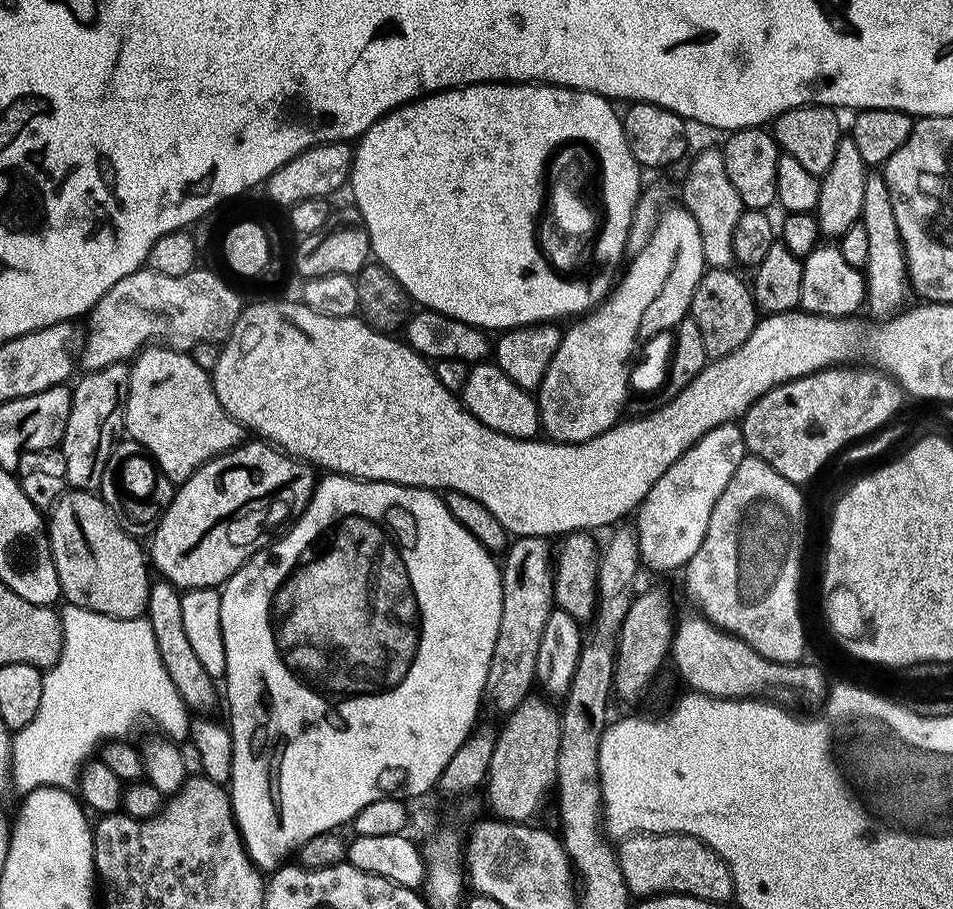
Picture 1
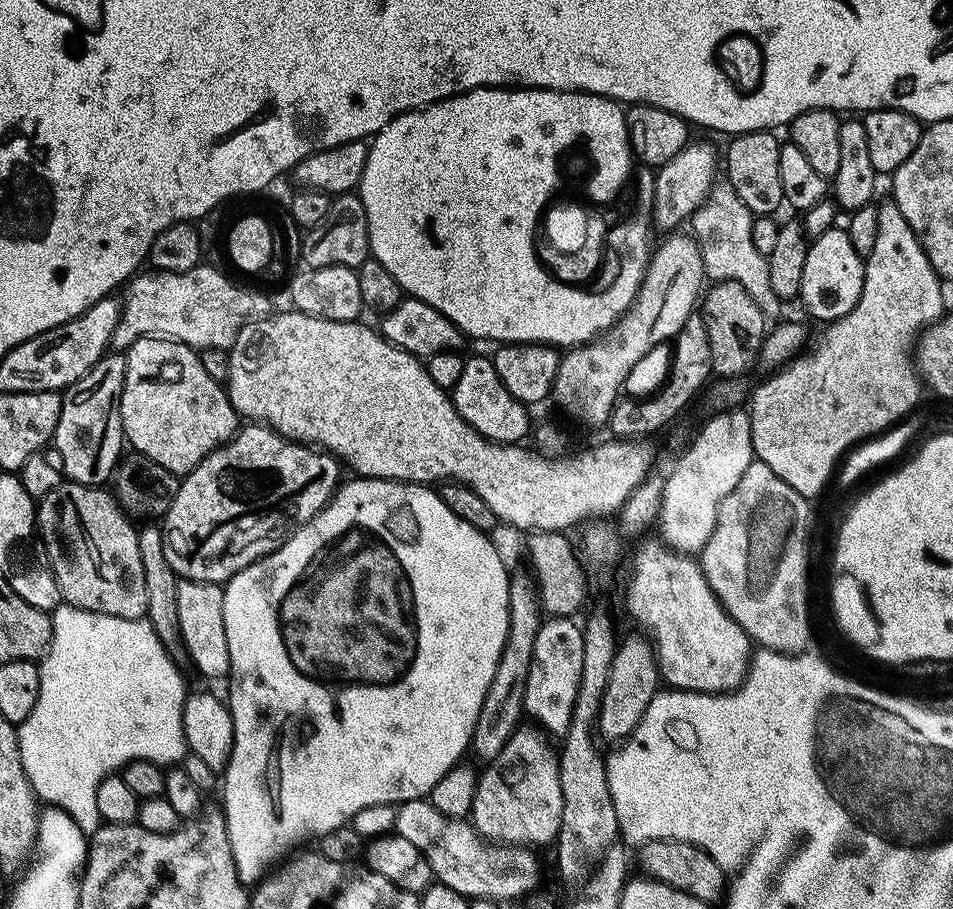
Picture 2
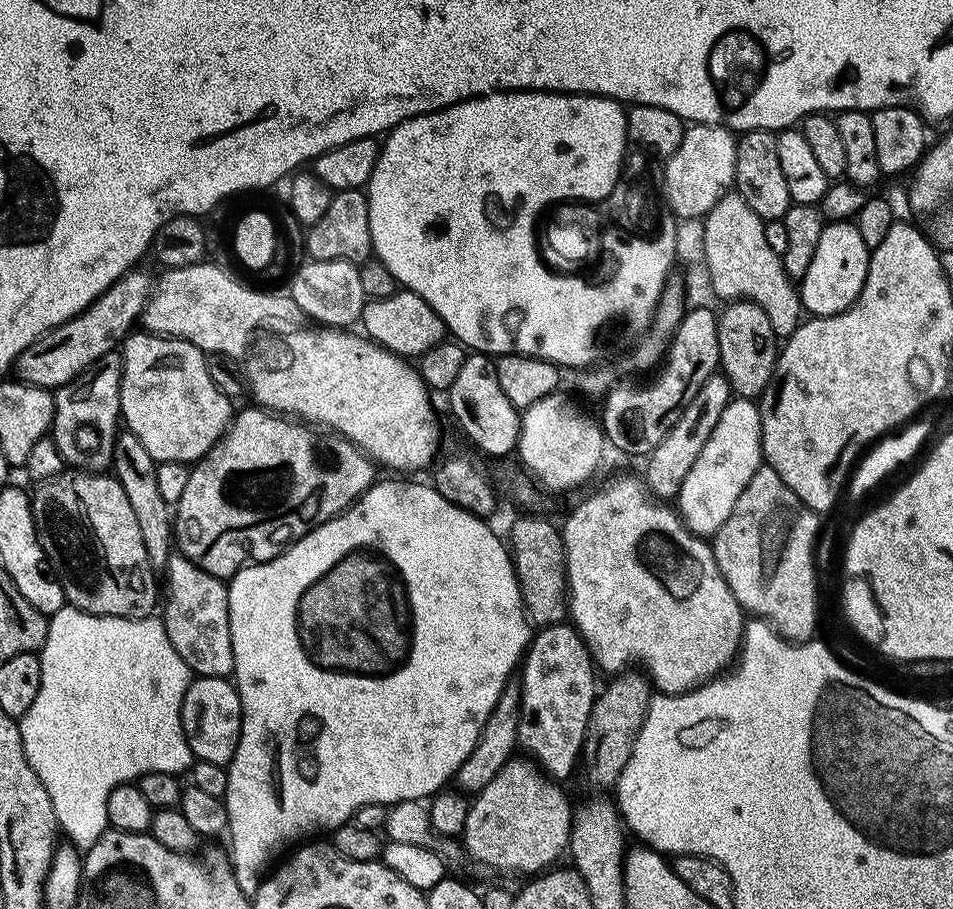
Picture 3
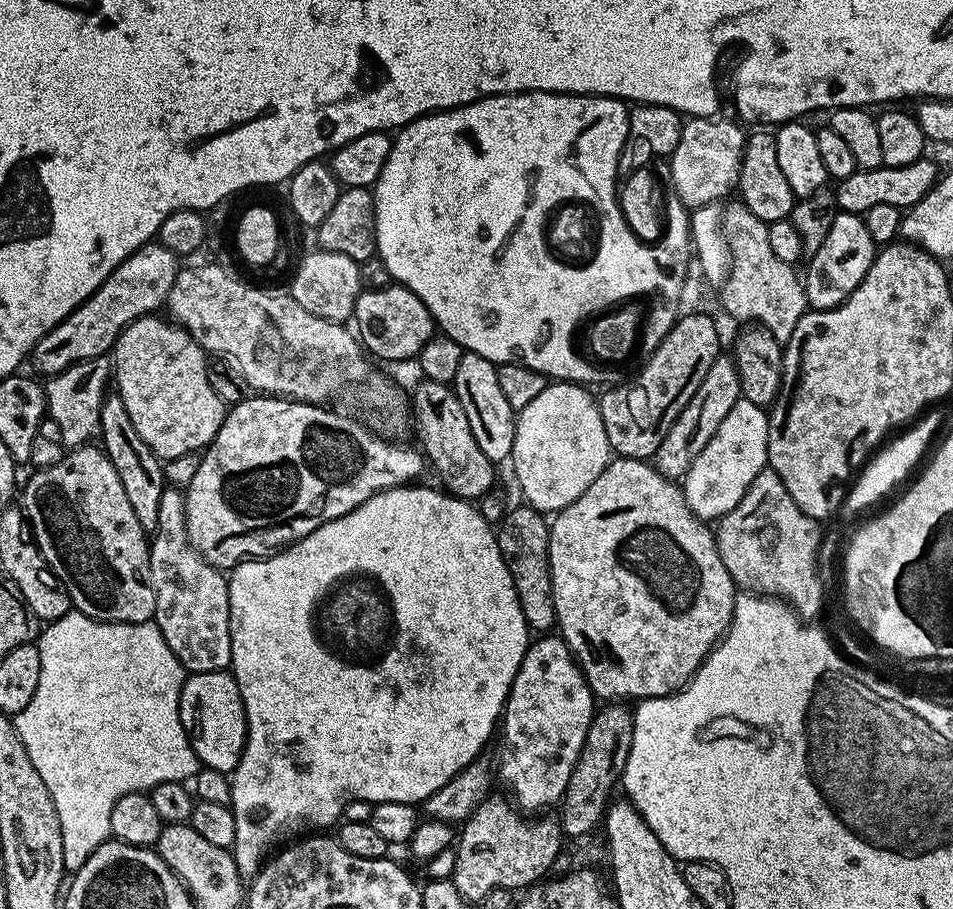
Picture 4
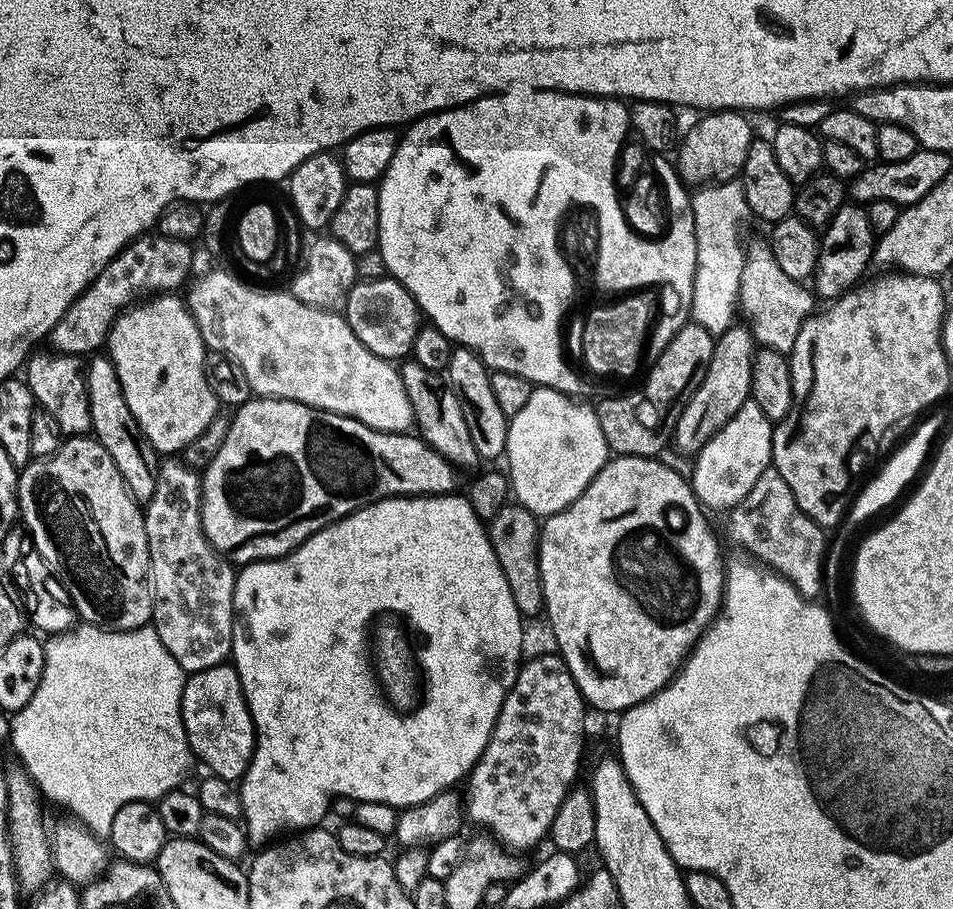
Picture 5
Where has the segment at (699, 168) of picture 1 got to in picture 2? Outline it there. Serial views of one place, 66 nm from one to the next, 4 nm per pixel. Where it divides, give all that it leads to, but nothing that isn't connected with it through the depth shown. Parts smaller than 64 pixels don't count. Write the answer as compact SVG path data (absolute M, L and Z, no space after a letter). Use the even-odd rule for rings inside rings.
M716 182L708 192L708 196L698 206L690 217L691 235L702 254L702 266L705 277L709 281L729 280L738 282L754 302L764 311L765 317L772 318L780 312L781 297L770 286L770 270L768 258L760 253L758 246L754 246L752 237L752 211L734 194L734 186L726 182Z

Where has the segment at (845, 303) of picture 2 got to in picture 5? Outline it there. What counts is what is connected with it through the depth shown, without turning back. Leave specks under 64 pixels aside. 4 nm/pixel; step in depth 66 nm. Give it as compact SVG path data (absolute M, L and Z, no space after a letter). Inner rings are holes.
M846 202L834 214L834 218L823 229L820 241L820 253L814 273L816 288L814 292L824 302L831 302L846 292L851 292L861 283L860 275L874 260L874 233L868 224L868 213L861 205L855 202Z

